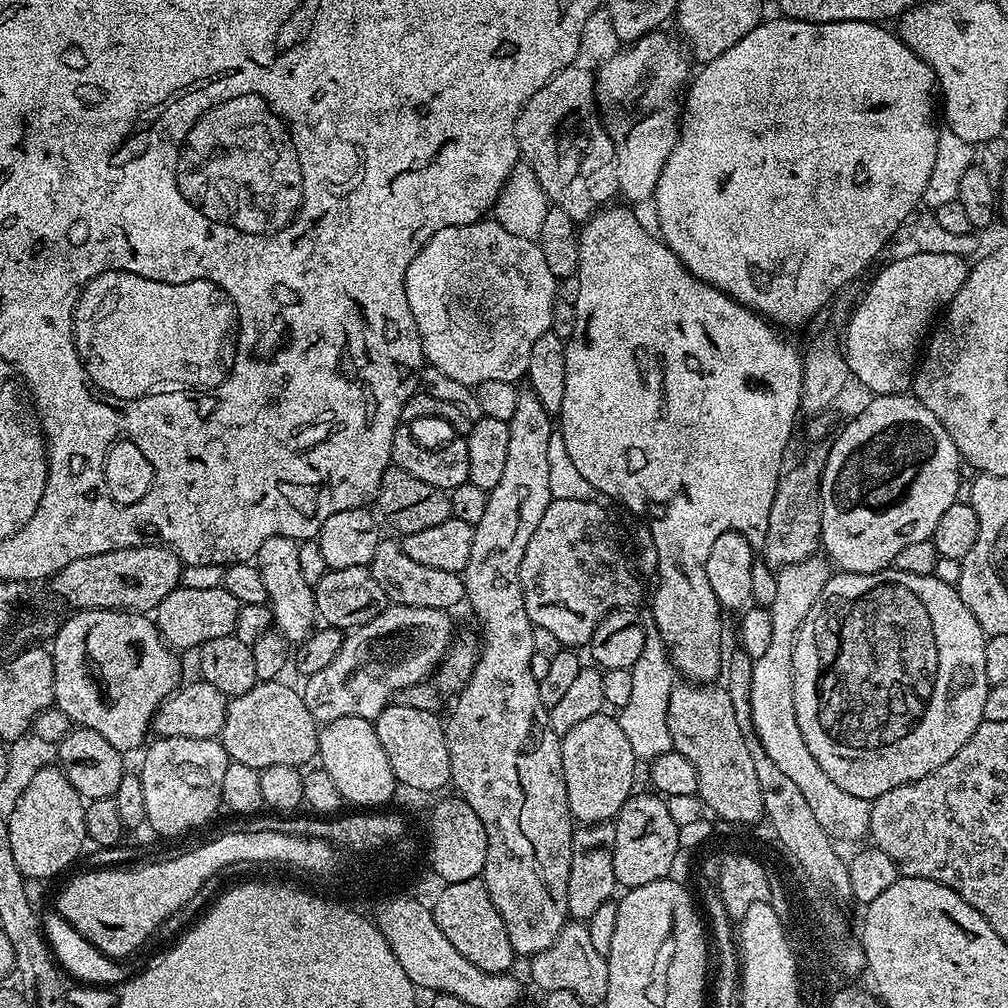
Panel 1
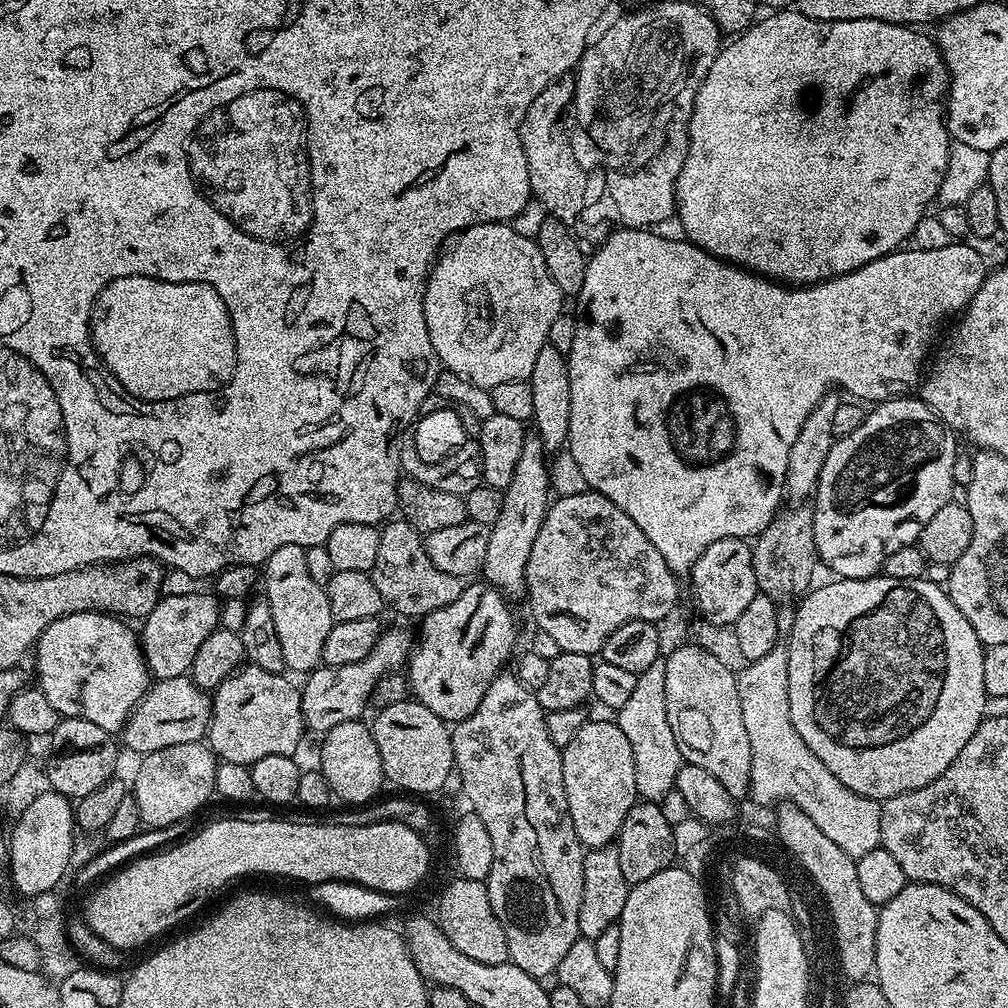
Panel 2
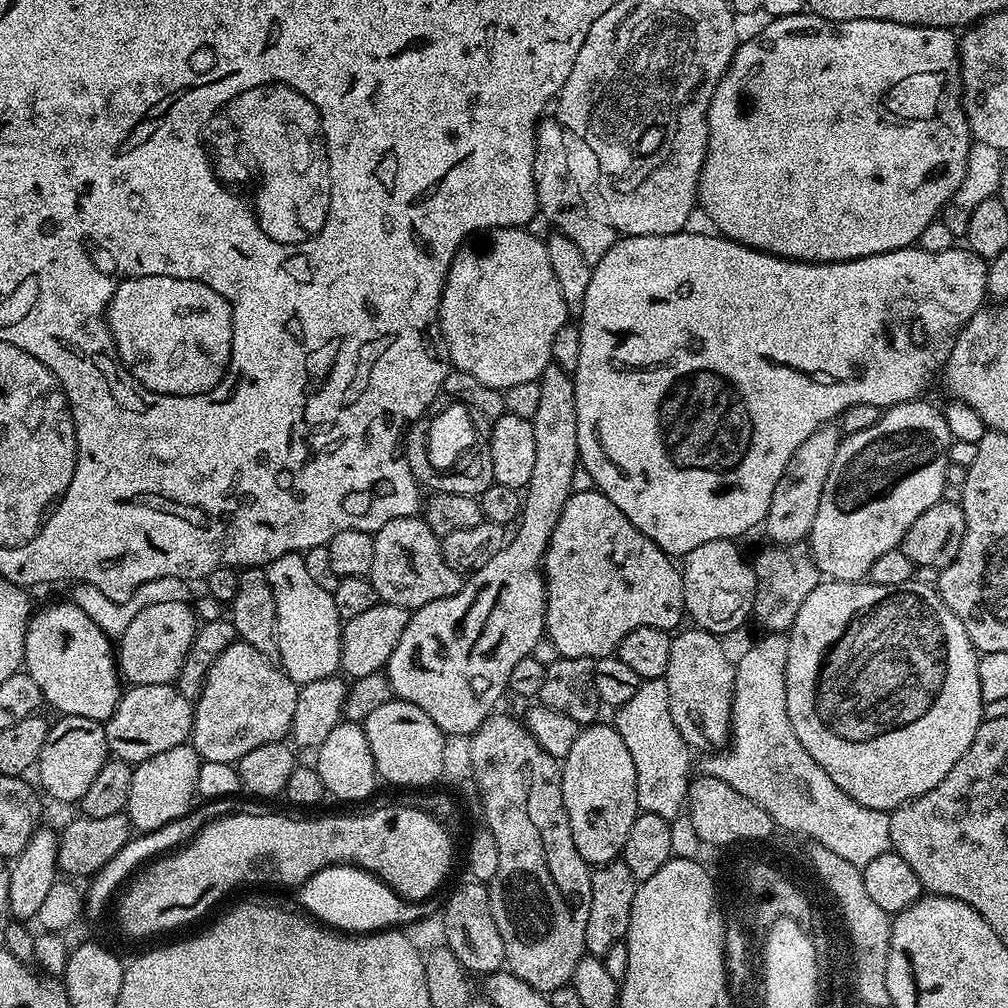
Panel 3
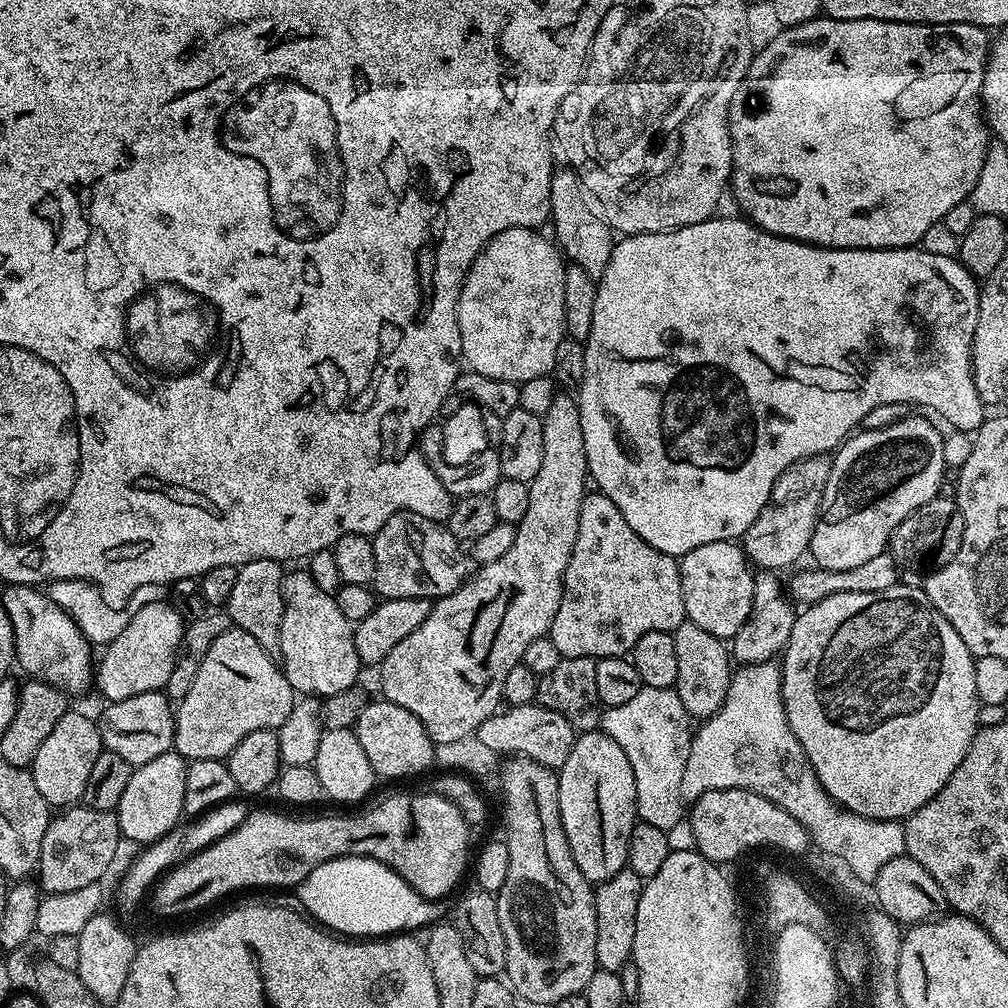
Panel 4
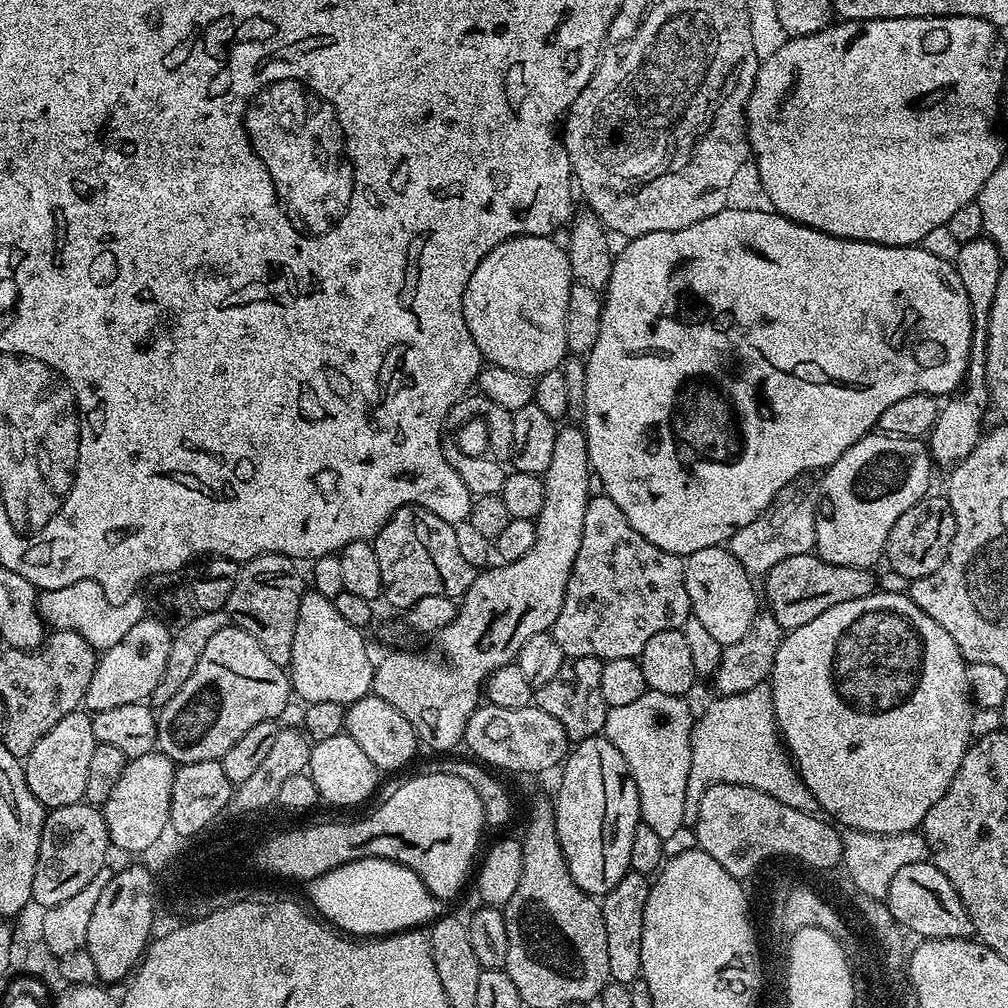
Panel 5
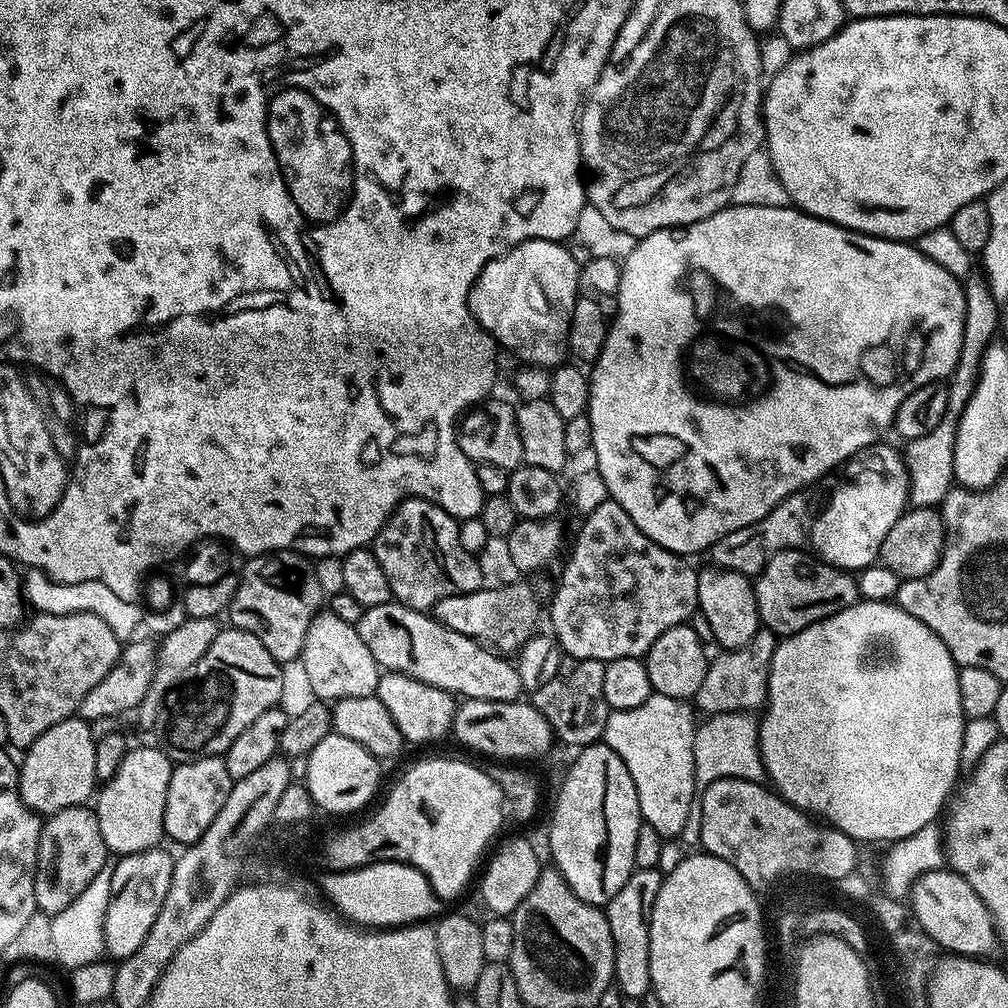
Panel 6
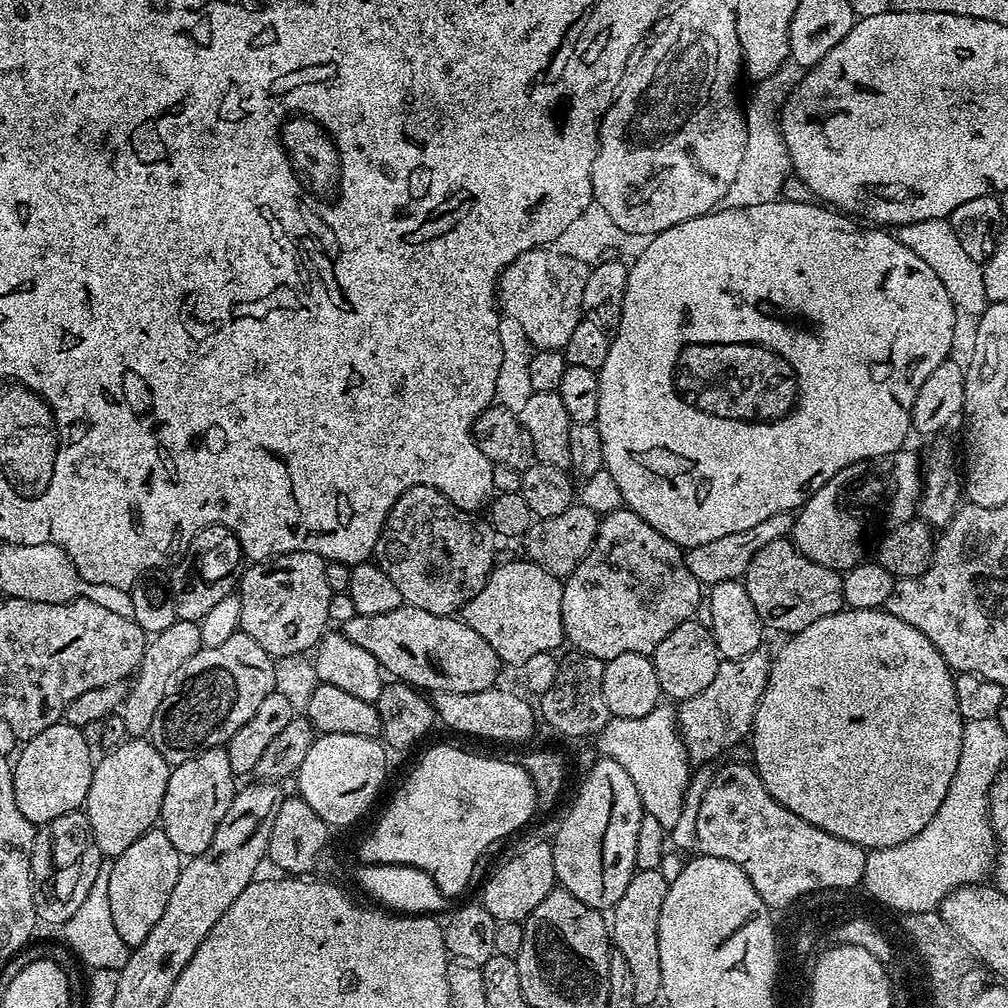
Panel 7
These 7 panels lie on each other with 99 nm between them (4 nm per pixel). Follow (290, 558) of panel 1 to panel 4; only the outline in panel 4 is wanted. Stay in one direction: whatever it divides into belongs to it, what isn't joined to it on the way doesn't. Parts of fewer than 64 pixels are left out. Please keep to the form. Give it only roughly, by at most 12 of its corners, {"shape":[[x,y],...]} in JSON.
{"shape":[[306,570],[284,577],[279,659],[293,693],[357,687],[354,624]]}

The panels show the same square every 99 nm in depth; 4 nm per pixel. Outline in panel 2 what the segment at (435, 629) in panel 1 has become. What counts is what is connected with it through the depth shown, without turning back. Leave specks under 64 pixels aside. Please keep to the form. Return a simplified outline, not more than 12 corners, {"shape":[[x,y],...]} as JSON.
{"shape":[[385,627],[358,662],[307,673],[300,701],[317,734],[360,720],[413,633]]}

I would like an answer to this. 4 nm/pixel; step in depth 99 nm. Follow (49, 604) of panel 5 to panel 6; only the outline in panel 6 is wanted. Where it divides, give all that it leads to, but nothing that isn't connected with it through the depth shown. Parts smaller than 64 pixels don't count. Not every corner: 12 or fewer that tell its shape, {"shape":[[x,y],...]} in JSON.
{"shape":[[37,568],[22,576],[29,609],[98,614],[121,638],[137,635],[139,603],[102,582],[63,584]]}

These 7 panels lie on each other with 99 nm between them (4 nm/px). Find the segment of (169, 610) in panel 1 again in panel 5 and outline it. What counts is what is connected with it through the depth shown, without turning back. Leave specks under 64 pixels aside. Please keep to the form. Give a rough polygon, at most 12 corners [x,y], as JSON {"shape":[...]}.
{"shape":[[134,620],[99,653],[89,713],[151,701],[173,629]]}

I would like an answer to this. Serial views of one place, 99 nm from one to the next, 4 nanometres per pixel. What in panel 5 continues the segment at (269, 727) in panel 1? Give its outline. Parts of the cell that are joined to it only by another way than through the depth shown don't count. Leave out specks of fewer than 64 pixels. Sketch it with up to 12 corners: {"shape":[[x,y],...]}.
{"shape":[[229,626],[156,718],[179,766],[279,721],[290,676]]}

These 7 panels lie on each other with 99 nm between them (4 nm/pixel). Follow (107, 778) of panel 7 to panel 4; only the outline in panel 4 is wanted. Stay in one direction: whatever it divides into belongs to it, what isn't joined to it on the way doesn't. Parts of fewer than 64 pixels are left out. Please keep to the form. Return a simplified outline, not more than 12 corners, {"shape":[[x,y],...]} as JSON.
{"shape":[[173,750],[133,767],[114,810],[147,846],[185,815],[189,761]]}

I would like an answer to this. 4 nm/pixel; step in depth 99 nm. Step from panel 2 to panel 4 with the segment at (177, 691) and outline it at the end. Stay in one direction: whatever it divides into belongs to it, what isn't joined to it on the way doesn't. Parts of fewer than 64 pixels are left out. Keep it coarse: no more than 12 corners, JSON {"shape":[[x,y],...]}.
{"shape":[[163,691],[113,700],[100,742],[134,766],[173,751],[176,714]]}

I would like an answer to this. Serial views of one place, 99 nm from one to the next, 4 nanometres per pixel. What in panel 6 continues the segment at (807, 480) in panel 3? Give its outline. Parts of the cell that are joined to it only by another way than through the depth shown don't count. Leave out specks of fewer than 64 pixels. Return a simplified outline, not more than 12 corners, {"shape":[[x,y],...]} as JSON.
{"shape":[[804,494],[710,549],[711,563],[755,578],[776,552],[799,549]]}

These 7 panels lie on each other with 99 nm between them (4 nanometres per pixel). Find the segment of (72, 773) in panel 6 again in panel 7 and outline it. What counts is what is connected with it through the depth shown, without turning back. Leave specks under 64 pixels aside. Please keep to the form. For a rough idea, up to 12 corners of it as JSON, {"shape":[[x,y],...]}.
{"shape":[[61,722],[23,741],[12,781],[39,826],[83,809],[94,749]]}

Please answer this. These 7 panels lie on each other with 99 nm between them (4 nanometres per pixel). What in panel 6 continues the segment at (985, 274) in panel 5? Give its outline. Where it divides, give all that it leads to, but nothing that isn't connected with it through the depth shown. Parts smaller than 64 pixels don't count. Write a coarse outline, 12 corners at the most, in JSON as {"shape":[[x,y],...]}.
{"shape":[[983,275],[963,281],[964,333],[948,413],[903,445],[908,503],[943,505],[954,487],[957,417],[997,339]]}

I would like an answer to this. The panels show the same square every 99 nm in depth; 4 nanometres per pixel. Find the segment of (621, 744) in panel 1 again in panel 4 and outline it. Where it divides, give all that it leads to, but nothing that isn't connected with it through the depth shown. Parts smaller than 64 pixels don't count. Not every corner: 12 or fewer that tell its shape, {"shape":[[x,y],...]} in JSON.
{"shape":[[603,730],[558,775],[560,817],[593,885],[628,863],[634,770]]}

